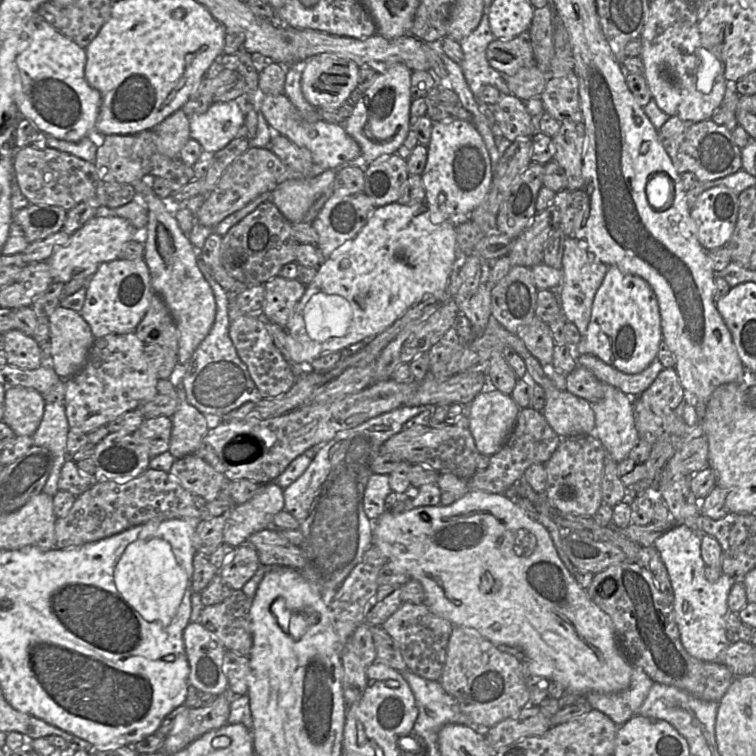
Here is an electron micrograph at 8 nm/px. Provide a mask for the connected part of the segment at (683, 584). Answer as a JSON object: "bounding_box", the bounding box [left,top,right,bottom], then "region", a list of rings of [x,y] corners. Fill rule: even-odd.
{"bounding_box":[653,523,736,662],"region":[[[677,523],[657,538],[653,546],[658,550],[671,581],[674,619],[683,647],[691,656],[701,661],[713,662],[718,661],[720,653],[731,644],[726,636],[726,615],[730,612],[727,602],[736,580],[724,573],[715,582],[706,579],[701,543],[701,534],[684,523]]]}

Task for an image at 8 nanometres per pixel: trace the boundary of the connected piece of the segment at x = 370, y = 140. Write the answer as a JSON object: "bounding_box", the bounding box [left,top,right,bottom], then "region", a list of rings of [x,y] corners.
{"bounding_box":[344,63,412,164],"region":[[[402,63],[395,64],[384,73],[378,73],[344,121],[346,132],[358,143],[361,157],[367,164],[381,156],[397,153],[410,131],[411,75],[412,70]]]}

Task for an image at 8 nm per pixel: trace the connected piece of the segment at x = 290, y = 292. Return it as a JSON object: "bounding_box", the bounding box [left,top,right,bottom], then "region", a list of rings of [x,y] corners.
{"bounding_box":[263,276,305,330],"region":[[[275,276],[264,284],[263,319],[286,330],[292,312],[305,292],[305,285],[298,279]]]}

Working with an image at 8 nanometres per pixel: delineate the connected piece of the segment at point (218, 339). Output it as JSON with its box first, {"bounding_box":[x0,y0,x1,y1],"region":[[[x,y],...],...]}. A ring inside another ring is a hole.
{"bounding_box":[181,257,263,422],"region":[[[197,257],[196,263],[213,291],[216,315],[210,332],[185,364],[181,384],[185,390],[188,403],[198,409],[209,422],[210,419],[221,419],[246,402],[257,402],[263,397],[253,382],[247,366],[239,358],[229,337],[227,292],[214,280],[211,269],[204,264],[200,257]]]}

